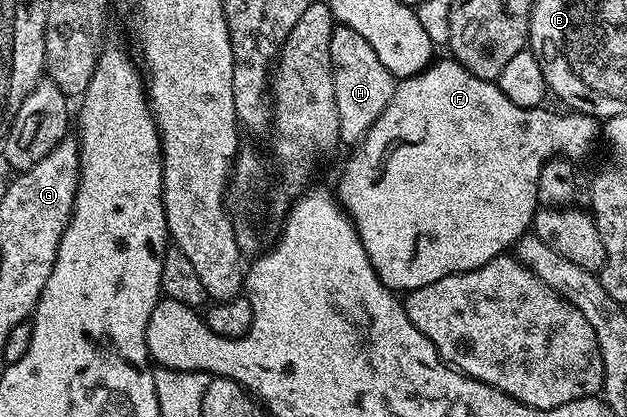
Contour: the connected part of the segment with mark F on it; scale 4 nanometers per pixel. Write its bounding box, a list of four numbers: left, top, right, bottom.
[336,59,600,291]

